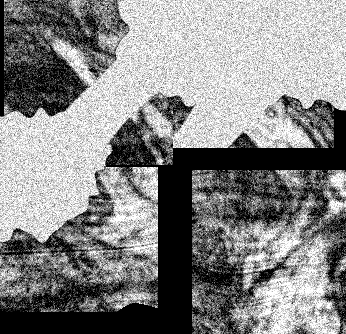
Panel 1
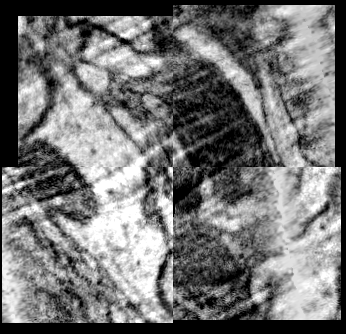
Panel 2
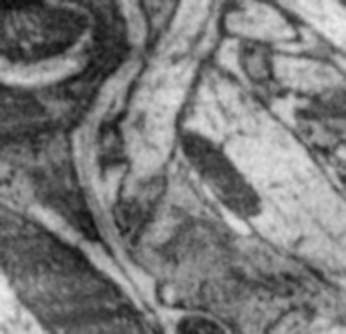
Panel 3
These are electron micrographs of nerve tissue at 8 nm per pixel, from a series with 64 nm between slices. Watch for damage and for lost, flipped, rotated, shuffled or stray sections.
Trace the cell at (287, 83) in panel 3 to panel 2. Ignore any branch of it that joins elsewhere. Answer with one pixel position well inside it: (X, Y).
(153, 103)

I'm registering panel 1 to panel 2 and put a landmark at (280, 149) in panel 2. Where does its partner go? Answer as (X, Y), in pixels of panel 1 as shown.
(159, 133)

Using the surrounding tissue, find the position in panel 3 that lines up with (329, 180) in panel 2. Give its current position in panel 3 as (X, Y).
(140, 36)

